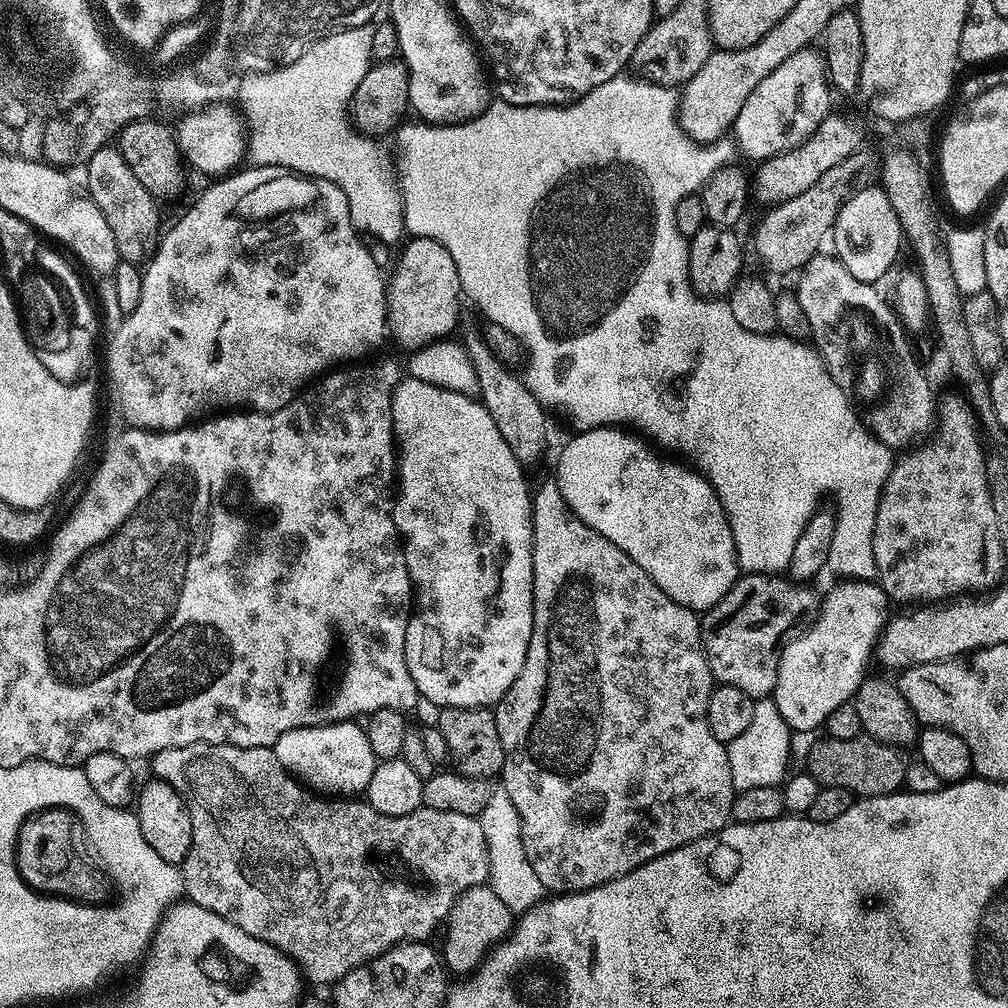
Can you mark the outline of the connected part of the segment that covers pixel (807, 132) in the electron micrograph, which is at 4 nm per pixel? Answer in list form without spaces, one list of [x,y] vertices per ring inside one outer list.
[[[812,46],[798,50],[798,54],[790,54],[790,58],[786,58],[778,70],[772,71],[768,77],[762,78],[762,82],[758,82],[758,86],[754,86],[750,98],[746,98],[742,111],[738,113],[734,125],[734,142],[741,153],[745,152],[755,162],[786,154],[806,143],[818,130],[818,126],[822,126],[822,122],[833,111],[832,96],[834,92],[828,82],[828,68],[824,64],[823,55]]]

